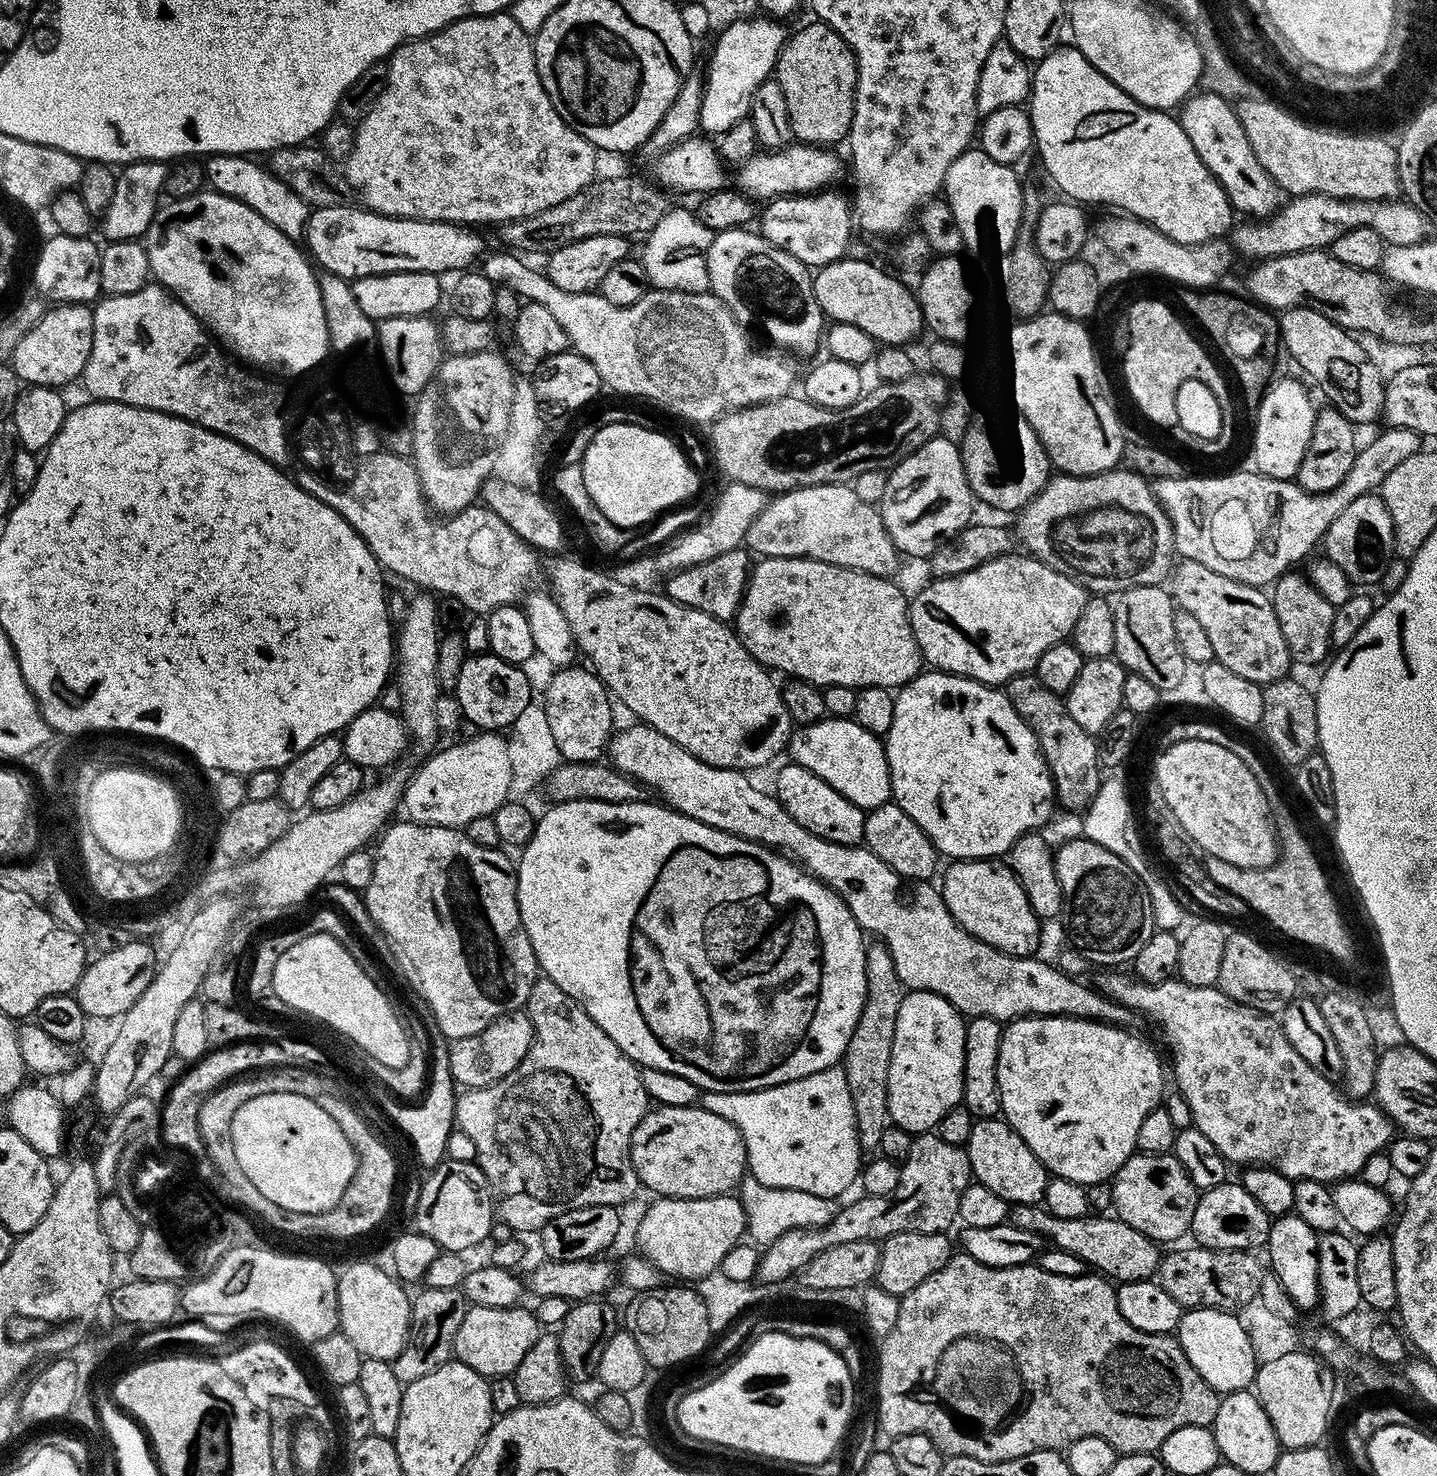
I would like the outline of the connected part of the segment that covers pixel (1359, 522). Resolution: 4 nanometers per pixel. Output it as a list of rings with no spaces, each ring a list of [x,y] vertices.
[[[1369,494],[1362,498],[1354,498],[1334,522],[1326,530],[1322,541],[1323,551],[1339,568],[1346,573],[1346,578],[1353,585],[1379,585],[1382,574],[1386,574],[1386,566],[1394,559],[1396,543],[1394,542],[1394,526],[1390,522],[1390,514],[1386,510],[1384,500],[1379,494]]]

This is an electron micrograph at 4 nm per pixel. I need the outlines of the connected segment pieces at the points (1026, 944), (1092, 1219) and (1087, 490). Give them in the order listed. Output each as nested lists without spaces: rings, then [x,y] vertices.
[[[996,858],[986,860],[958,860],[949,863],[944,872],[944,884],[939,885],[950,914],[974,938],[994,946],[1011,956],[1031,956],[1037,950],[1042,921],[1030,910],[1026,890],[1018,882],[1007,863]]]
[[[1013,1204],[1008,1210],[1007,1223],[1018,1226],[1022,1230],[1042,1233],[1049,1245],[1066,1250],[1066,1254],[1074,1254],[1074,1258],[1078,1258],[1089,1269],[1097,1268],[1100,1271],[1097,1273],[1101,1277],[1112,1282],[1129,1284],[1135,1280],[1153,1279],[1160,1265],[1161,1245],[1146,1234],[1142,1234],[1142,1230],[1134,1230],[1134,1226],[1130,1226],[1112,1214],[1089,1214],[1082,1218],[1054,1218],[1054,1214],[1045,1211],[1040,1204]]]
[[[1113,470],[1110,472],[1100,472],[1096,476],[1069,476],[1067,474],[1056,474],[1048,481],[1048,485],[1034,497],[1030,503],[1025,504],[1019,509],[1018,515],[1015,517],[1014,532],[1020,540],[1025,544],[1027,551],[1036,559],[1042,561],[1046,566],[1050,566],[1054,570],[1058,570],[1058,574],[1066,574],[1066,578],[1070,578],[1074,582],[1078,582],[1084,588],[1088,589],[1092,594],[1119,594],[1128,588],[1134,586],[1146,586],[1147,584],[1160,584],[1161,581],[1169,575],[1170,569],[1173,567],[1174,559],[1177,555],[1176,543],[1174,542],[1174,530],[1172,523],[1166,513],[1164,507],[1160,505],[1160,500],[1156,496],[1153,485],[1145,480],[1143,476],[1126,472],[1123,470]]]

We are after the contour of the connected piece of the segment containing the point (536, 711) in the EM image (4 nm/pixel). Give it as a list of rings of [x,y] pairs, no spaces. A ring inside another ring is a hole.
[[[533,700],[527,704],[526,710],[512,724],[507,741],[511,770],[509,799],[515,804],[525,806],[532,816],[539,817],[546,802],[535,789],[539,785],[541,787],[547,781],[548,775],[562,762],[558,746],[554,745],[553,735],[550,734],[543,701]]]

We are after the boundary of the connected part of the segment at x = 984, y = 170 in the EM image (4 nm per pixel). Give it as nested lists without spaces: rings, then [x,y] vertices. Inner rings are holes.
[[[979,150],[963,152],[954,158],[954,166],[946,170],[942,196],[962,230],[962,242],[967,251],[981,252],[987,258],[1005,255],[1014,246],[1022,218],[1024,190],[1021,177],[1016,177],[1015,167],[994,162]]]

